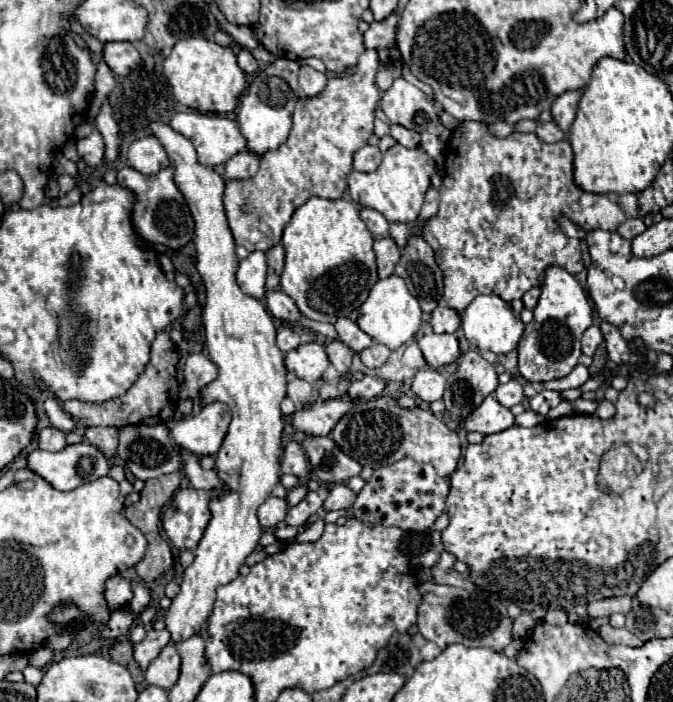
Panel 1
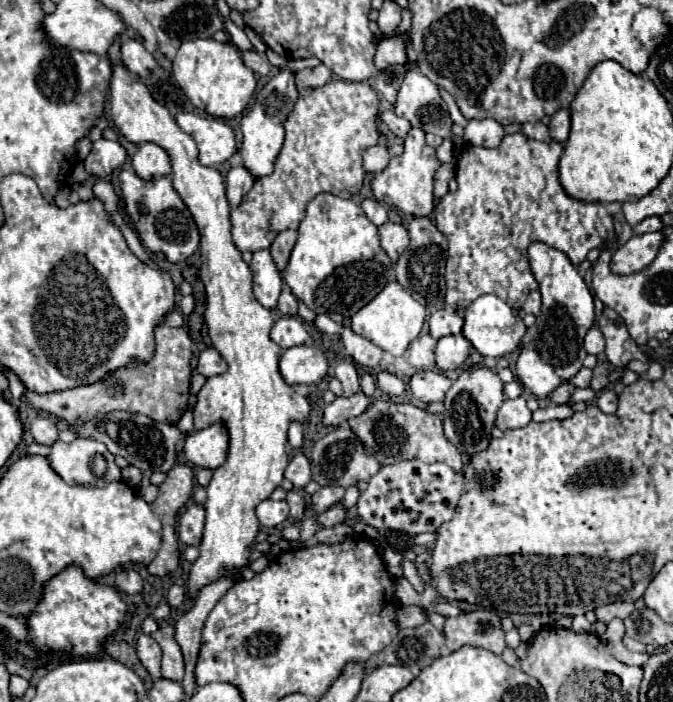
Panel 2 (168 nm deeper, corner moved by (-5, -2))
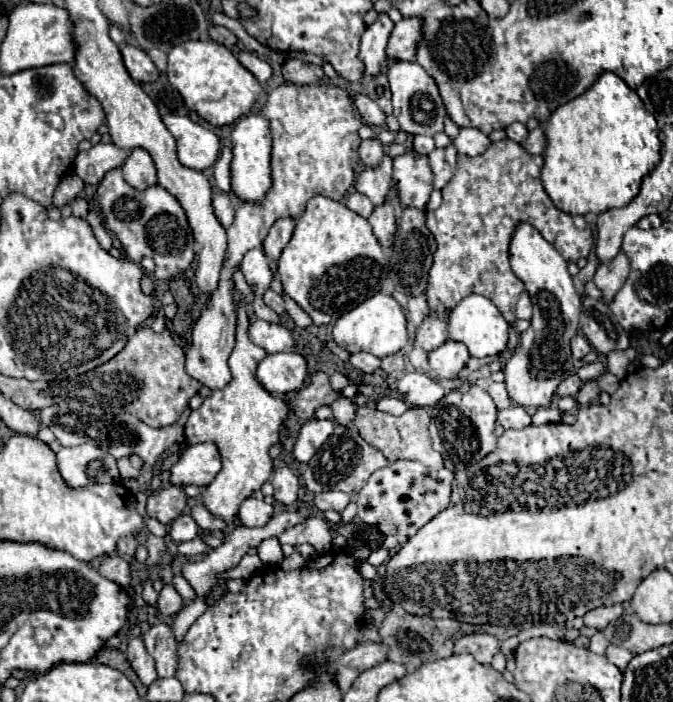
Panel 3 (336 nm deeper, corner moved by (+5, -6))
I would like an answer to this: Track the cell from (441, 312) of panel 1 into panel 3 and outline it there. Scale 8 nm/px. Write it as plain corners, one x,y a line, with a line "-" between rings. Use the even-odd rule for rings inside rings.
438,316
424,318
422,326
416,330
416,344
420,348
424,348
426,352
432,352
438,346
442,346
446,342
446,338
448,338
446,322
442,322

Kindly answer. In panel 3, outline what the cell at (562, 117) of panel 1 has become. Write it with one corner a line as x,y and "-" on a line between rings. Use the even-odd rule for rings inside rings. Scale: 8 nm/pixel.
542,126
534,128
534,130
528,134
528,138
526,138
526,142
524,142
522,146
524,146
526,152
530,152
530,154
542,154
542,152
544,152
544,146
546,146
546,136
544,136

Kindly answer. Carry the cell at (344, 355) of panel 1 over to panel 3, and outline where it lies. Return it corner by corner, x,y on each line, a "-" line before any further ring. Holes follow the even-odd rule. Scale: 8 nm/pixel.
340,398
332,404
332,412
336,416
336,422
346,426
346,428
354,428
354,418
356,418
356,404
348,398

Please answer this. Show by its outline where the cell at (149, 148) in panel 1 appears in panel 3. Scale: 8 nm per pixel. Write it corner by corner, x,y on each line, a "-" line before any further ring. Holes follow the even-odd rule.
142,148
132,150
132,154
128,156
128,160
122,166
122,172
124,172
124,180
136,190
146,190
156,184
154,162
152,162
150,154

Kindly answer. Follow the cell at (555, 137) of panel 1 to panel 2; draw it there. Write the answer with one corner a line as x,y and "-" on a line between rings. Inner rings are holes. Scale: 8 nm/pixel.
534,122
534,124
524,124
522,126
522,134
532,138
532,140
540,140
540,142
550,142
550,130
546,124
542,122

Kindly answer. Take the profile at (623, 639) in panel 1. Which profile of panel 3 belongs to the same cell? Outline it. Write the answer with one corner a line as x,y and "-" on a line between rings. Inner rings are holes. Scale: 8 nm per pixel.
608,646
608,648
606,648
606,658
608,658
614,666
618,666
620,670
624,670
624,668
626,668
626,664
632,660
632,654
630,654
630,652
626,652
624,648

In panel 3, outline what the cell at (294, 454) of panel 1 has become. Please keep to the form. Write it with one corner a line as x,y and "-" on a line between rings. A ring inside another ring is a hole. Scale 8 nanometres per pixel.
278,468
276,472
274,472
274,476
272,476
272,486
274,486
274,500
278,502
278,504
284,504
284,506
288,506
288,504
292,504
292,502
296,502
296,492
298,492
298,486
300,486
300,480
298,480
298,476
290,470
290,468

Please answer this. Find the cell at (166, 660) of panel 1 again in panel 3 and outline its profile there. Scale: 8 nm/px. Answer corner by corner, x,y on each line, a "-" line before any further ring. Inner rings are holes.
166,624
150,626
142,638
144,638
148,654
154,656
158,676
160,678
174,676
174,672
178,668
178,654
176,654
178,644
176,644
176,638
174,638
170,626
166,626

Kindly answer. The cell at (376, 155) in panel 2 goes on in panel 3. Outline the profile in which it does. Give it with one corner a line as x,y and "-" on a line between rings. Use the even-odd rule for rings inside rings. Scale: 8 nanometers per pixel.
370,138
370,140
362,140
358,152
360,152
360,160
362,160
366,166
374,168
374,166
378,166
378,164
382,162
384,146
382,146
382,142
380,142
378,138

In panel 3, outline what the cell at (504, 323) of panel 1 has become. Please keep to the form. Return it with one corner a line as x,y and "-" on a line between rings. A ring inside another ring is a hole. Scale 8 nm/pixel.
470,294
470,296
466,296
462,302
458,302
450,310
448,336
452,340
456,340
456,342
466,344
470,356
474,356
474,358
484,358
484,356
500,354
506,348
506,344
508,344
508,330
510,330
510,326
504,320
502,312
486,296

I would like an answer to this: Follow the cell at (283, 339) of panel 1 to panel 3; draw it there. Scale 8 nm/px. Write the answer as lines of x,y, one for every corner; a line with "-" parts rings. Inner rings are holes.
250,320
250,328
248,328
248,336
250,340
264,348
268,354
274,352
282,352
282,350
290,350
294,346
292,334
286,326
282,324
270,324
266,320

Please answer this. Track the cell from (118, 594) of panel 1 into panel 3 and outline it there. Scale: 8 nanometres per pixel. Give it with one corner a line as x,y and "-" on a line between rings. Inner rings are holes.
116,554
106,556
100,564
100,574
106,576
108,580
114,580
116,584
122,584
124,588
128,588
130,584
130,568
128,562

